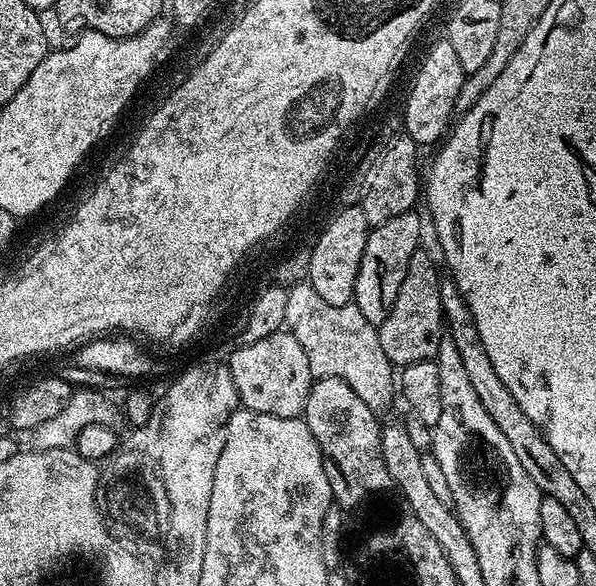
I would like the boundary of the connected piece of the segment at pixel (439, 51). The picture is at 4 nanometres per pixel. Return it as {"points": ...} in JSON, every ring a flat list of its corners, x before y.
{"points":[[440,41,431,47,431,52,423,59,423,64,419,67,419,72,415,75,415,84,411,87,411,92,407,95,407,105,403,110,403,128,402,130,409,136,410,139,417,145,423,143,438,144,440,140,448,134,449,128,452,126,453,118,456,114,455,102,457,101,457,93,461,93,461,87,465,78,465,72,461,61,457,59,457,53,454,52,454,47,451,43]]}

